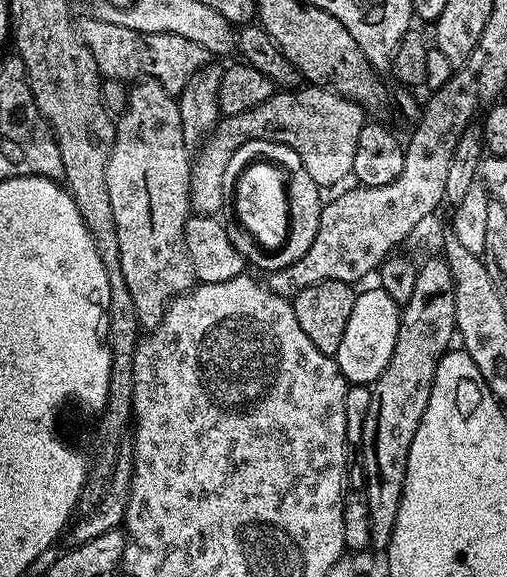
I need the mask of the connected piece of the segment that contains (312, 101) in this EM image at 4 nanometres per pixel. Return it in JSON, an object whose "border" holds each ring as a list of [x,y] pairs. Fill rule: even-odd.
{"border":[[[329,87],[302,88],[275,92],[264,103],[252,107],[252,111],[219,120],[214,132],[197,150],[190,170],[190,204],[199,214],[221,214],[222,180],[234,152],[249,141],[279,141],[287,145],[298,156],[297,164],[316,179],[319,187],[334,185],[353,174],[356,139],[360,139],[360,131],[368,124],[367,110]]]}

